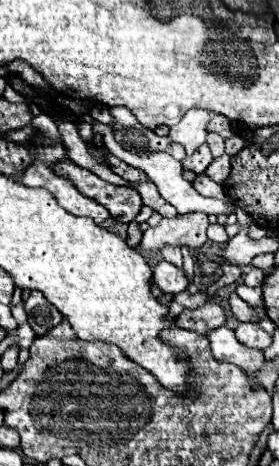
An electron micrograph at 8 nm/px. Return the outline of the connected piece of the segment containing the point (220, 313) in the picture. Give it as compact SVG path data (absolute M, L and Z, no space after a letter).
M206 301L204 305L200 307L194 307L194 309L188 309L184 307L184 311L176 317L176 327L180 329L190 329L190 331L196 331L196 333L206 333L206 329L214 329L214 327L220 327L224 325L224 309L212 301Z

